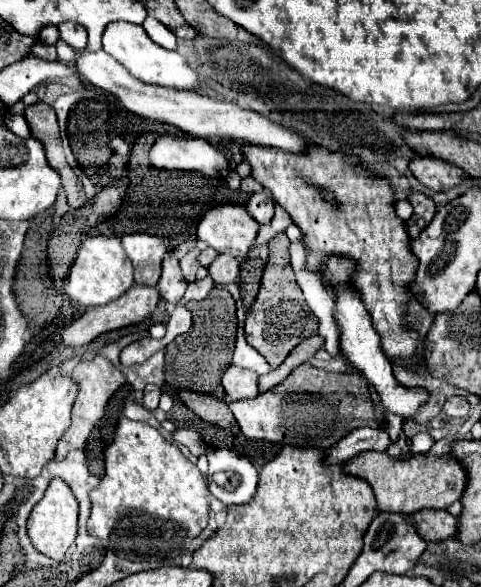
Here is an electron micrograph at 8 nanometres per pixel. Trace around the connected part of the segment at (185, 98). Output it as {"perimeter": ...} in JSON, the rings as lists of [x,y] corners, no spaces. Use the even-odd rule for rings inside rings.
{"perimeter":[[[61,22],[57,28],[59,28],[59,38],[67,46],[71,46],[73,52],[75,52],[75,68],[79,72],[79,78],[93,84],[93,86],[97,86],[97,88],[103,88],[103,90],[119,96],[123,100],[125,108],[133,114],[177,126],[179,130],[189,132],[193,138],[217,140],[217,136],[219,138],[229,136],[229,138],[235,138],[235,140],[257,142],[257,144],[265,144],[265,146],[283,148],[283,150],[289,150],[289,152],[301,152],[303,150],[303,140],[291,128],[273,124],[269,118],[265,118],[265,116],[261,116],[253,110],[243,110],[237,104],[227,102],[227,100],[215,100],[215,98],[199,96],[199,94],[187,92],[187,90],[175,90],[175,88],[145,84],[141,80],[133,78],[125,70],[125,66],[121,66],[105,50],[91,52],[87,48],[87,30],[83,26],[77,26],[75,22]]]}

